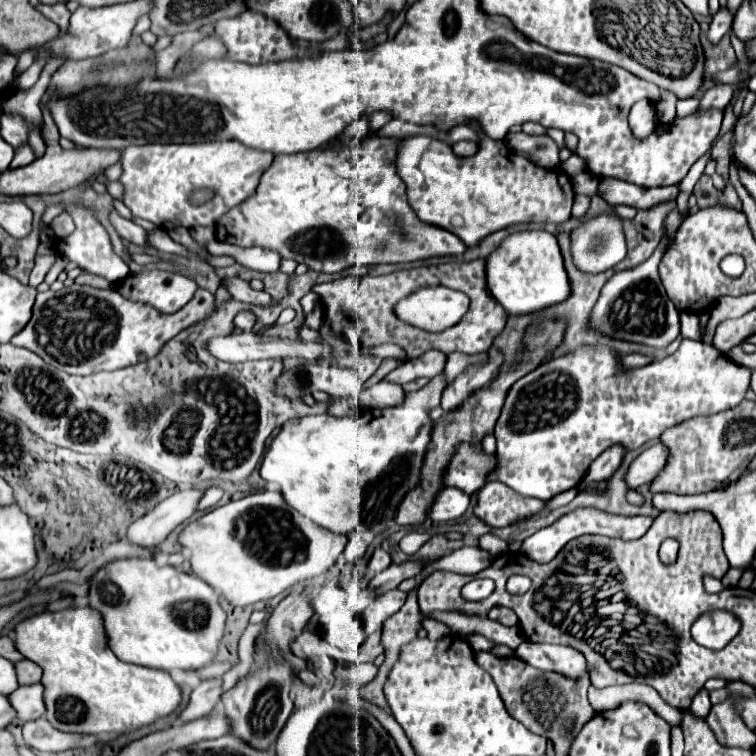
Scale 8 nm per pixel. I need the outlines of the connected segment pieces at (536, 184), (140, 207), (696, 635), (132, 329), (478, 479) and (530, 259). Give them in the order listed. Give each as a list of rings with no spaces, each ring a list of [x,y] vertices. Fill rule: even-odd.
[[[477,122],[468,126],[483,138],[479,152],[471,158],[459,158],[447,142],[423,134],[405,136],[399,142],[397,172],[407,186],[407,202],[419,214],[419,220],[445,228],[467,246],[473,246],[491,232],[511,224],[561,224],[571,216],[571,180],[565,184],[557,170],[539,168],[531,160],[507,150],[503,142],[489,140]]]
[[[219,140],[211,144],[145,144],[145,146],[129,146],[121,152],[123,176],[121,184],[125,186],[123,202],[131,210],[133,216],[153,222],[157,228],[195,228],[195,226],[213,226],[225,212],[233,206],[241,204],[255,192],[255,186],[261,174],[271,166],[275,156],[271,152],[255,152],[255,148],[243,148],[237,140]],[[197,188],[213,188],[215,196],[203,206],[189,204],[189,192]]]
[[[727,610],[705,612],[705,616],[697,618],[691,626],[693,640],[709,650],[725,648],[735,638],[735,634],[739,634],[739,630],[739,618]]]
[[[73,284],[59,292],[39,292],[33,306],[33,318],[11,344],[35,352],[47,360],[47,364],[59,366],[67,374],[85,376],[101,370],[119,370],[155,358],[171,338],[189,326],[203,322],[211,312],[215,312],[215,296],[203,288],[199,288],[179,312],[163,314],[155,312],[149,304],[123,298],[117,290]]]
[[[461,442],[443,472],[443,486],[459,488],[473,496],[487,484],[487,472],[495,468],[495,454],[485,454],[481,444]]]
[[[527,230],[507,236],[485,262],[487,288],[509,314],[527,314],[569,298],[569,278],[553,234],[545,230]]]

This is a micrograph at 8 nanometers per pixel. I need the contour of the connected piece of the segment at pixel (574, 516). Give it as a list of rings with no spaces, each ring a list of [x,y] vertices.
[[[579,508],[571,514],[565,514],[563,518],[559,518],[555,524],[541,528],[539,532],[535,532],[533,536],[529,536],[527,540],[523,540],[521,544],[521,552],[535,560],[535,562],[551,562],[557,552],[573,538],[585,536],[585,534],[599,534],[599,536],[607,536],[607,538],[621,538],[621,540],[637,540],[641,538],[653,524],[653,518],[649,516],[633,516],[633,518],[625,518],[625,516],[615,516],[615,514],[607,514],[607,512],[599,512],[599,510],[591,510],[591,508]]]

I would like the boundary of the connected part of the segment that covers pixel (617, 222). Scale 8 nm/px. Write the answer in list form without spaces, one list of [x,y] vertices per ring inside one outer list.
[[[613,210],[583,220],[577,228],[571,230],[571,256],[573,256],[573,264],[583,274],[599,274],[617,266],[627,256],[623,220]]]

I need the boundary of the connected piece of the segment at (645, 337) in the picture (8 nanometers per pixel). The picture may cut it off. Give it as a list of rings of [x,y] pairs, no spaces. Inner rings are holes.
[[[667,238],[661,240],[661,244],[657,246],[657,250],[647,262],[639,264],[637,268],[617,272],[609,278],[591,312],[593,328],[597,328],[599,332],[611,338],[639,342],[639,344],[657,346],[657,348],[669,346],[679,336],[679,312],[673,306],[673,302],[667,298],[659,278],[659,270],[657,270],[663,258],[665,246],[667,246]]]

